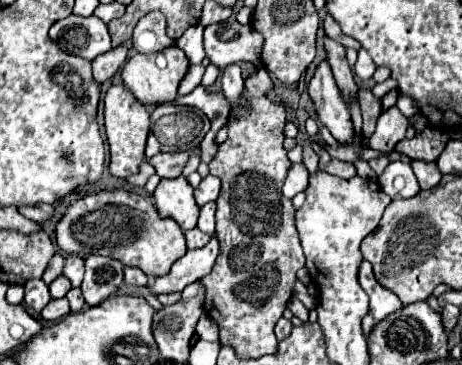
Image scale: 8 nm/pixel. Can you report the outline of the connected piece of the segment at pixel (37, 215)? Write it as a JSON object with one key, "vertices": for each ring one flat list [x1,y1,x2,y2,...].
{"vertices":[[42,204,42,206,24,206,24,208,18,208,26,218,34,220,34,222,46,222,46,220,52,220,56,208,50,206,50,204]]}

